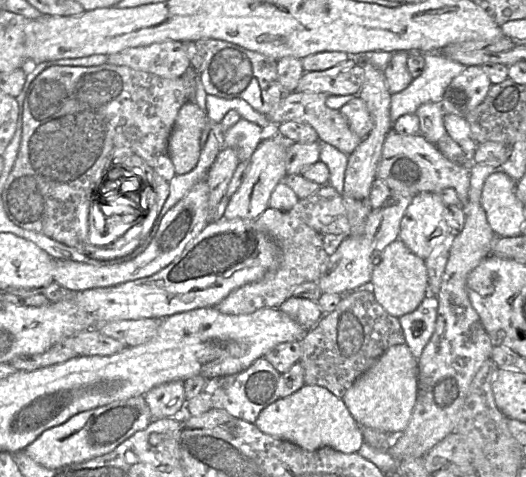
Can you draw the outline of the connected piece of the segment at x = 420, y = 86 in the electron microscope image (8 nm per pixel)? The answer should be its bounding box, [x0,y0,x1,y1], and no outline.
[390,53,466,125]

